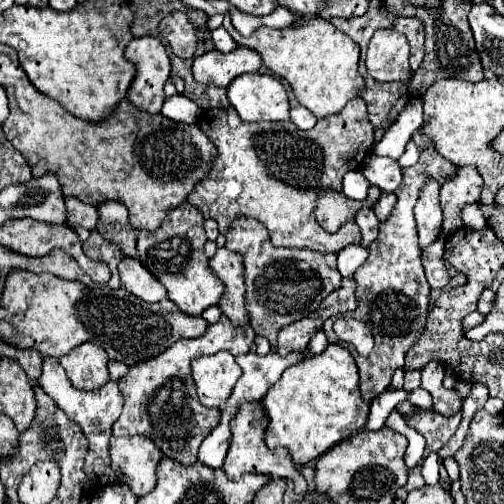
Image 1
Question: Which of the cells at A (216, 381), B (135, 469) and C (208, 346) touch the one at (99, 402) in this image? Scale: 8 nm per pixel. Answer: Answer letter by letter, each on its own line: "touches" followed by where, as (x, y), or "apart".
A: apart
B: touches (109, 460)
C: touches (121, 409)

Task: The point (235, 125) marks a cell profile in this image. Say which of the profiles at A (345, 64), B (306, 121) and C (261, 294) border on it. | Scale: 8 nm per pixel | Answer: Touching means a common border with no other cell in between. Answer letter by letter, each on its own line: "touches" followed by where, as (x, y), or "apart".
A: touches (339, 111)
B: touches (303, 129)
C: touches (272, 242)

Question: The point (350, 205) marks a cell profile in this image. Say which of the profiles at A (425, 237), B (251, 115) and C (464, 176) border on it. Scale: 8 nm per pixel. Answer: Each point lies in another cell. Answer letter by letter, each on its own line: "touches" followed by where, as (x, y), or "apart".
A: apart
B: apart
C: apart

